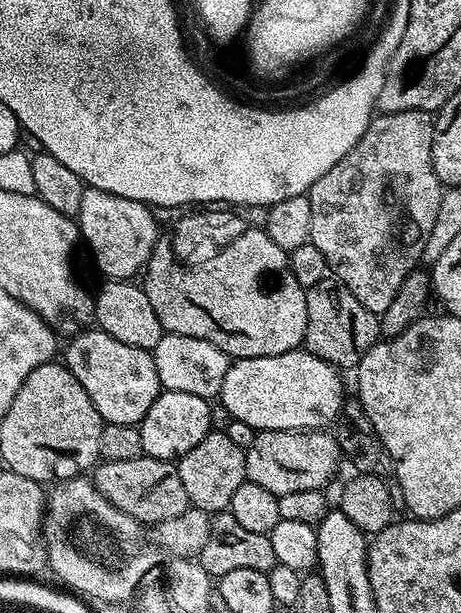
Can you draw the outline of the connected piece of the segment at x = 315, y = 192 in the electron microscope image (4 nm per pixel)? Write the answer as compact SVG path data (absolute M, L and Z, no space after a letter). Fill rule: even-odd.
M427 110L378 113L355 148L351 148L335 168L323 172L323 176L311 184L307 195L311 204L309 241L323 252L332 277L343 283L363 308L378 316L391 308L399 284L403 284L405 277L420 263L431 228L435 228L435 216L439 216L443 183L435 176L431 156L434 121L434 115ZM405 206L417 206L417 222L413 222Z

